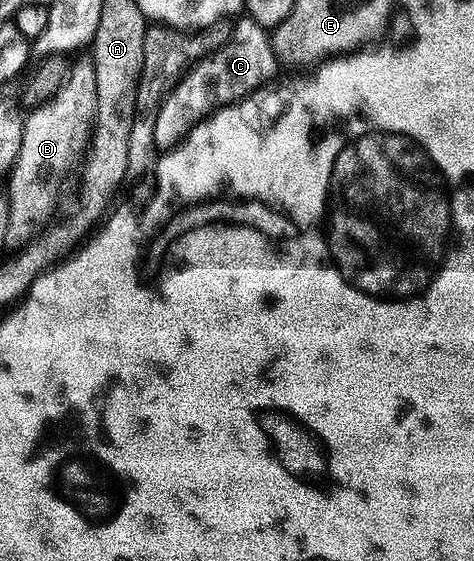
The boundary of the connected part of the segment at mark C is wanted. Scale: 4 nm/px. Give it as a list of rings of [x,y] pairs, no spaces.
[[[241,16],[233,24],[232,34],[227,43],[218,46],[207,57],[189,65],[179,81],[164,96],[158,119],[154,119],[154,143],[157,150],[172,149],[197,122],[211,116],[224,105],[232,105],[253,90],[269,84],[277,76],[276,65],[278,66],[278,58],[272,46],[269,30],[259,25],[252,17]]]

